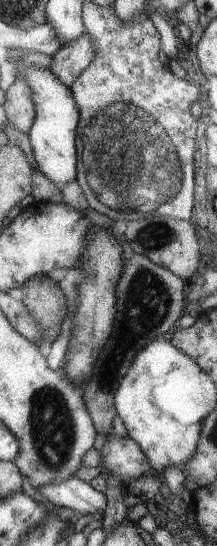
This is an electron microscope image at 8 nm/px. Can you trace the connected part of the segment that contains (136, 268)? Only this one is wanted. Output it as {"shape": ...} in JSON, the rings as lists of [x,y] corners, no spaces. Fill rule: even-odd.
{"shape":[[[86,208],[81,214],[85,215],[97,229],[112,233],[122,250],[122,269],[117,288],[115,288],[117,300],[114,304],[114,316],[117,316],[117,324],[115,324],[115,317],[113,317],[109,336],[99,349],[90,377],[84,380],[81,386],[82,399],[85,401],[87,412],[90,413],[90,419],[95,428],[98,429],[99,434],[105,438],[112,432],[111,420],[116,414],[114,392],[118,387],[120,378],[123,378],[125,372],[128,371],[133,356],[137,352],[149,344],[155,336],[163,334],[165,337],[174,329],[177,320],[185,310],[185,292],[188,284],[167,268],[153,264],[147,257],[135,254],[125,238],[124,222],[114,222],[91,208]]]}

